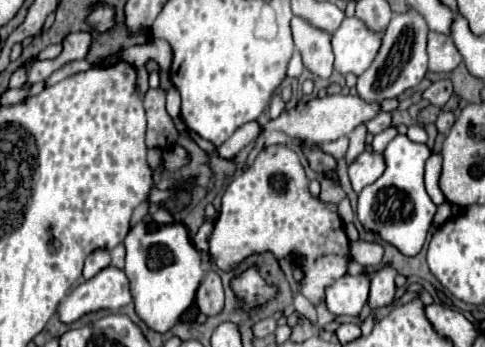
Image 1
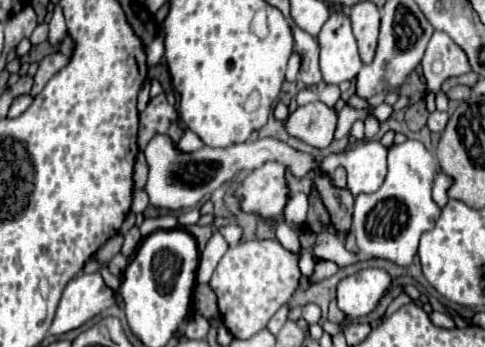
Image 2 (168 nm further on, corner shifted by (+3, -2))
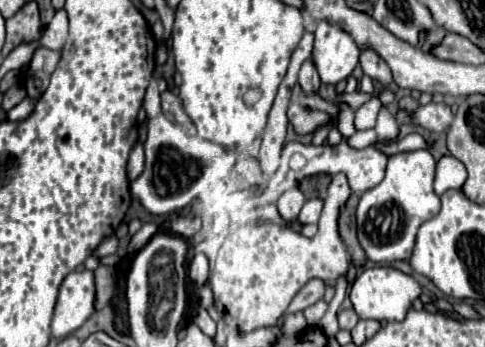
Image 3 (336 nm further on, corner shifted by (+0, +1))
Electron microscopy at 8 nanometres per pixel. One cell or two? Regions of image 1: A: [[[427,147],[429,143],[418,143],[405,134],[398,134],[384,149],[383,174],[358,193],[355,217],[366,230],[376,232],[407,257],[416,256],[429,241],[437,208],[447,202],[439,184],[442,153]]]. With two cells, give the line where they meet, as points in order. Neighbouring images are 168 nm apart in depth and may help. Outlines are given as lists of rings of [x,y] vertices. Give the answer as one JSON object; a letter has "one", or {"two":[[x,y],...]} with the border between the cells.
{"A":{"two":[[434,151],[425,161],[423,183],[429,198],[437,206]]}}

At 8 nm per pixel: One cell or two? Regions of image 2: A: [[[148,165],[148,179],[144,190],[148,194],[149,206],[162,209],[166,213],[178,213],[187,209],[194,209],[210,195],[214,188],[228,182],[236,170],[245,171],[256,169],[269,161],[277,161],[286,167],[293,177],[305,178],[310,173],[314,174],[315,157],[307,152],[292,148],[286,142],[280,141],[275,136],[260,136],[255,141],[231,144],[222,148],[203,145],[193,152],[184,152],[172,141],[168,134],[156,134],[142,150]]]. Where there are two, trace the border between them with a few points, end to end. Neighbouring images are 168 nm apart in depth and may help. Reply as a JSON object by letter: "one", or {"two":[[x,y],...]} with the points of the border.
{"A":"one"}

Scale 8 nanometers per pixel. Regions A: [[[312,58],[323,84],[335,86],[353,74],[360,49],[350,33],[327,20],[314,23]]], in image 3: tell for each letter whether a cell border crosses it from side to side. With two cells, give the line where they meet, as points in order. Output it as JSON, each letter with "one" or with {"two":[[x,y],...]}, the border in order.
{"A":"one"}

